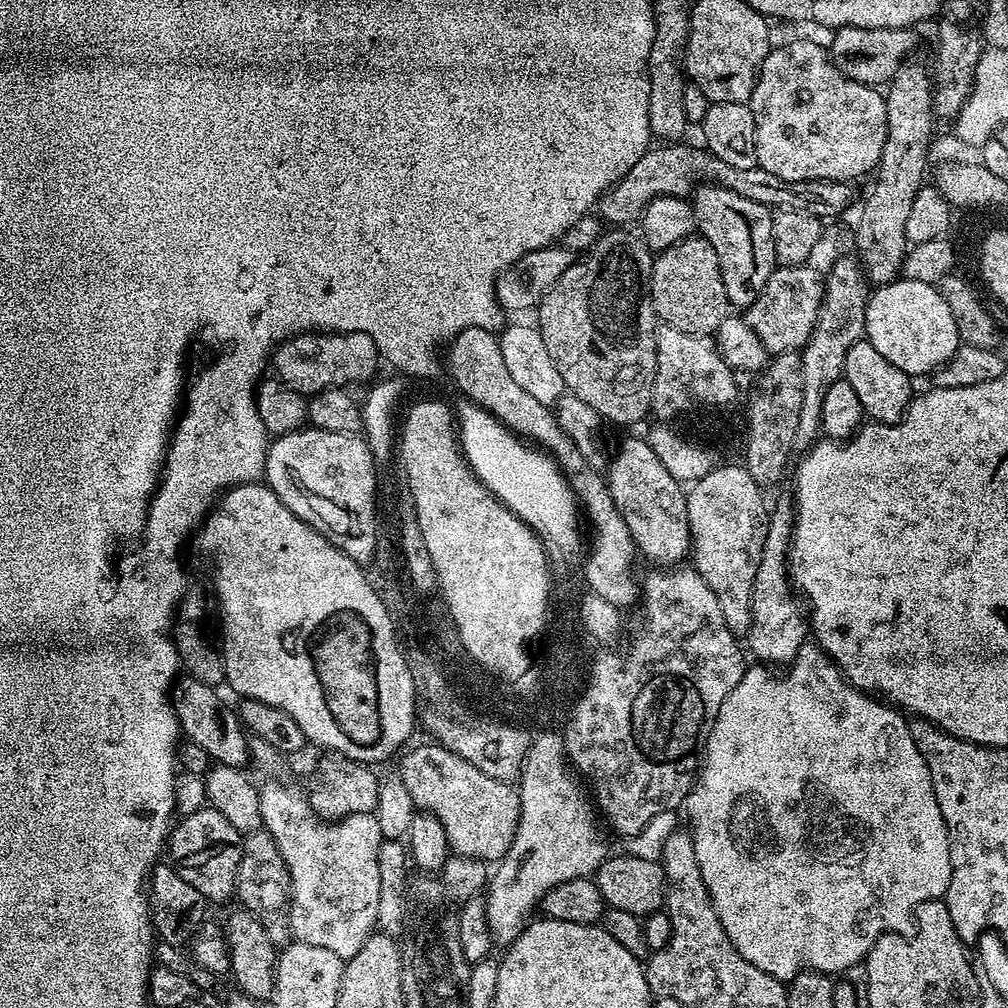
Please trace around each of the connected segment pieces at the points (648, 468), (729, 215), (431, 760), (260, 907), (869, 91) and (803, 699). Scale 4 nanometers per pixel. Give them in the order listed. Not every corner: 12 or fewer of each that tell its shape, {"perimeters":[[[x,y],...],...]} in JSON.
{"perimeters":[[[647,439],[620,444],[606,479],[637,549],[689,555],[688,501]],[[721,184],[690,203],[729,305],[750,307],[778,266],[772,212]],[[435,742],[400,764],[457,856],[499,862],[520,798]],[[267,829],[241,843],[237,899],[291,941],[289,870]],[[812,40],[773,47],[750,101],[758,165],[853,182],[886,102]],[[745,667],[684,798],[734,950],[861,963],[952,877],[895,707]]]}

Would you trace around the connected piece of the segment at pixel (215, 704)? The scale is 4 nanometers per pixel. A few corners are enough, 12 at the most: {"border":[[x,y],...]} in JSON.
{"border":[[175,681],[170,699],[216,764],[244,768],[249,737],[213,685]]}

